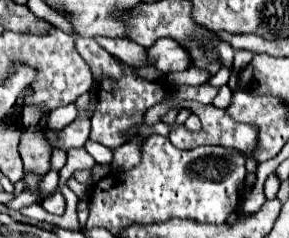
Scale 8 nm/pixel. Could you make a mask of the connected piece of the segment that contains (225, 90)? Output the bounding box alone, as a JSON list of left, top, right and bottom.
[214,85,232,109]

